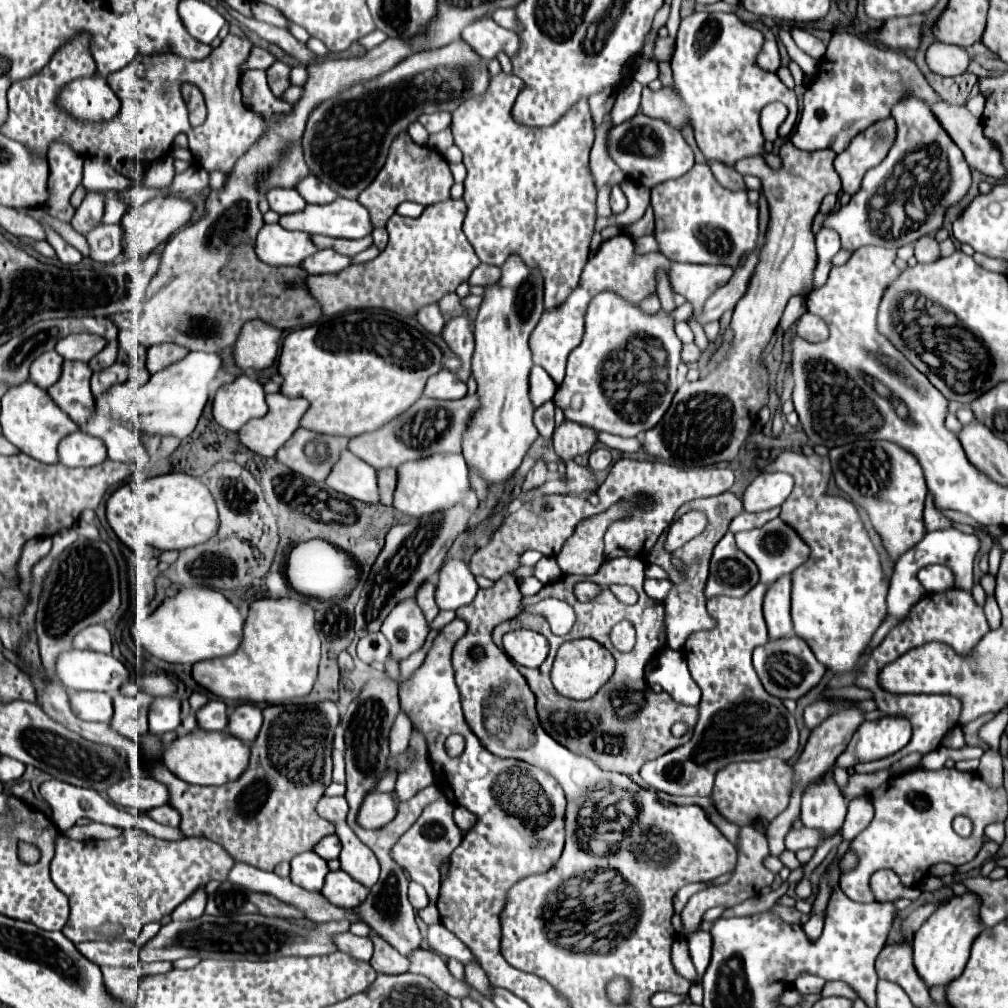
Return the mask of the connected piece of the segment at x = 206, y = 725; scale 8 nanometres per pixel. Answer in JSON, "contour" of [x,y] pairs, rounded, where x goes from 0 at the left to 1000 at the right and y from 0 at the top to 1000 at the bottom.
{"contour":[[[208,694],[194,706],[194,714],[200,724],[222,724],[226,716],[224,698],[220,694]]]}

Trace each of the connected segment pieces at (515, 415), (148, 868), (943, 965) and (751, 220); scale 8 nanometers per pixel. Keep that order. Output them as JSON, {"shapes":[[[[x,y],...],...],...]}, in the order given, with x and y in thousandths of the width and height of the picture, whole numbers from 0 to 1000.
{"shapes":[[[[520,258],[500,262],[496,280],[482,286],[480,300],[470,317],[472,347],[468,355],[468,373],[474,381],[472,391],[476,393],[476,405],[466,411],[468,417],[458,433],[458,450],[486,480],[502,476],[534,435],[534,427],[528,419],[530,403],[524,393],[524,373],[530,363],[524,335],[540,310],[538,292],[540,276],[536,268],[526,266]]],[[[139,821],[121,825],[111,833],[69,833],[60,829],[56,833],[56,847],[50,857],[50,867],[54,877],[69,893],[69,913],[62,925],[73,935],[85,933],[129,933],[135,935],[141,921],[149,915],[159,915],[163,909],[190,889],[196,881],[204,879],[208,873],[222,875],[230,863],[232,853],[214,835],[204,831],[183,831],[179,835],[167,835],[145,827]]],[[[966,885],[946,889],[938,897],[933,897],[929,905],[909,923],[905,933],[907,958],[913,970],[921,976],[921,980],[927,976],[938,978],[954,966],[962,948],[962,938],[968,933],[968,929],[976,923],[972,915],[972,899],[974,899],[974,891]]],[[[690,163],[683,173],[663,179],[647,187],[647,208],[651,216],[649,236],[653,240],[653,250],[667,260],[685,260],[685,262],[720,262],[730,266],[734,254],[740,248],[750,246],[752,238],[752,204],[744,202],[740,190],[726,190],[712,183],[704,165]]]]}

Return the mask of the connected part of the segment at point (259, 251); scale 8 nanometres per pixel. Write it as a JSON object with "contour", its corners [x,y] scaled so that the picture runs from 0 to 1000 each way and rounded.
{"contour":[[[262,222],[254,234],[254,254],[270,264],[298,264],[315,246],[304,230],[286,230],[278,222]]]}

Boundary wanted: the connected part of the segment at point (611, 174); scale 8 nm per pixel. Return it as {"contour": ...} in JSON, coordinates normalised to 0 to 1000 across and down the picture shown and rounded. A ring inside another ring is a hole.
{"contour":[[[599,119],[593,127],[591,127],[591,139],[585,151],[585,169],[587,175],[591,177],[591,185],[595,187],[597,183],[615,183],[621,173],[613,167],[613,163],[607,159],[605,151],[603,151],[603,133],[605,133],[605,119]]]}

